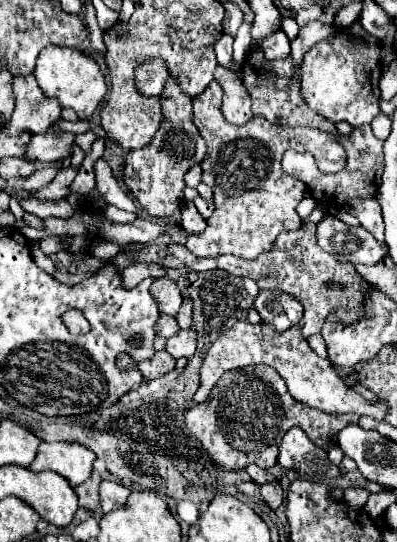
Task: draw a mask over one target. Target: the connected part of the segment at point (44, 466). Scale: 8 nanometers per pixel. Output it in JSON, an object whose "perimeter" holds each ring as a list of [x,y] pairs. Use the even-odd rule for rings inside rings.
{"perimeter":[[[43,442],[37,448],[37,456],[29,470],[53,470],[69,480],[71,486],[85,482],[91,476],[95,454],[77,442]]]}

